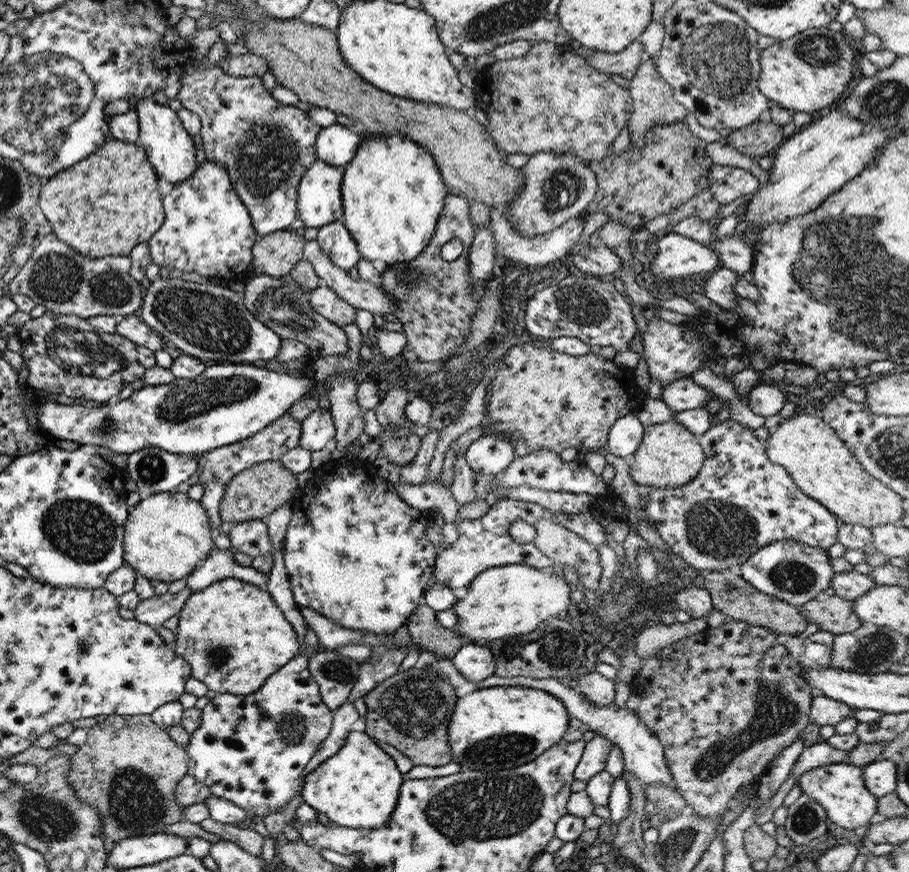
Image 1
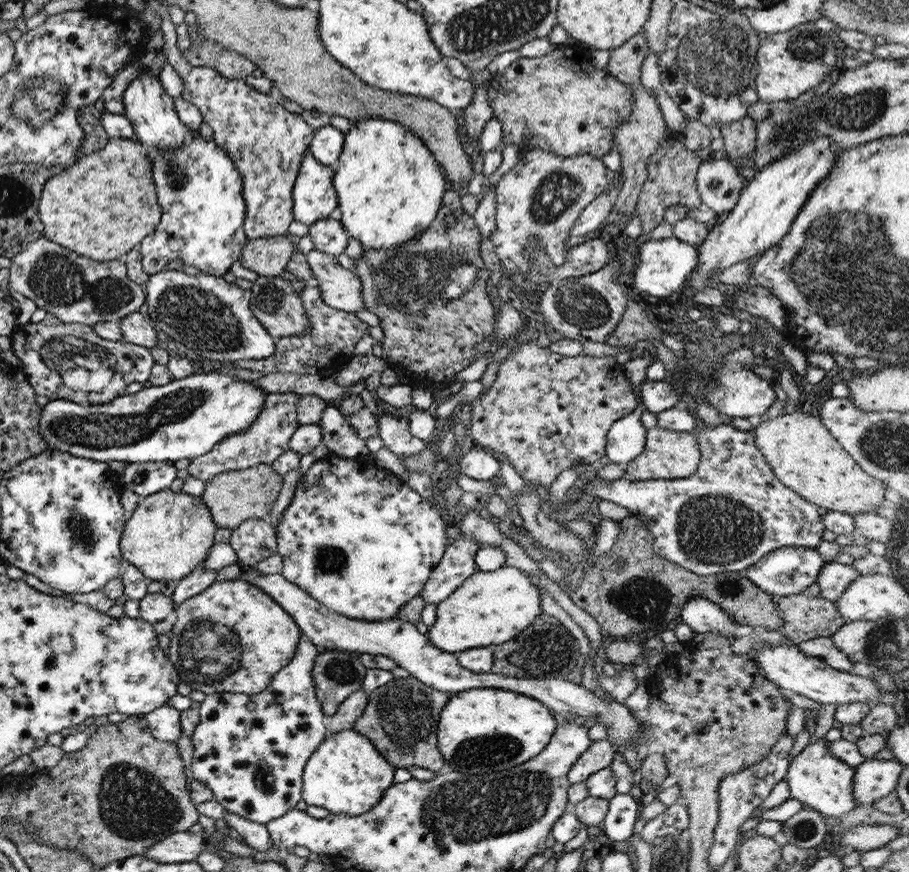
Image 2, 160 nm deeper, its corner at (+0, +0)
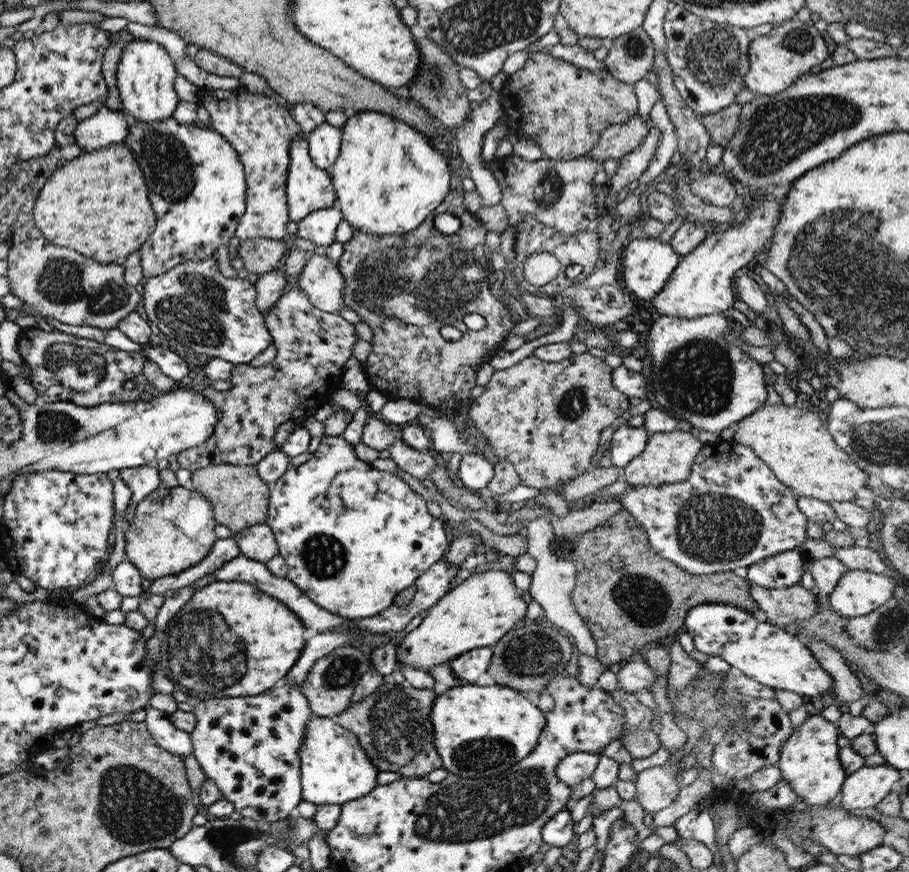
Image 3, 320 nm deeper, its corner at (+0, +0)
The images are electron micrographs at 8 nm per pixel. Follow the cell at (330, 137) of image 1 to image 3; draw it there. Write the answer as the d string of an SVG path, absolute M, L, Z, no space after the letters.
M324 122L306 136L308 156L317 168L326 170L338 158L340 131L341 129Z

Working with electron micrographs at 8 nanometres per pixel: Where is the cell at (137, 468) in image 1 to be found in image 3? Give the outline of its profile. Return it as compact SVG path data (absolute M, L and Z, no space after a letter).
M154 464L121 468L118 470L118 477L126 484L131 496L126 509L126 526L131 523L137 504L153 490L159 488L160 478Z

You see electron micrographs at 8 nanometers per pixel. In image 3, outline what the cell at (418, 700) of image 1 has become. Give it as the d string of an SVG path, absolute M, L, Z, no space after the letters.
M381 683L372 693L356 703L349 703L334 721L352 732L359 746L367 754L377 771L394 772L402 778L423 778L427 773L442 768L435 754L429 708L435 692L429 688L413 688L406 683Z

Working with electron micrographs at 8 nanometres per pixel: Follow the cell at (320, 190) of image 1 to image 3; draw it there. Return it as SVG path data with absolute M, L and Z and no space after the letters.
M293 137L289 142L289 164L285 181L288 219L299 222L309 212L329 208L336 200L331 179L326 170L317 168L308 156L306 137Z

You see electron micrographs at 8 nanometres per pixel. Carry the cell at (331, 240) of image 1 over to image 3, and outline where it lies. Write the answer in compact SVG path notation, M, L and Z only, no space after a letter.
M335 200L329 208L309 212L296 222L295 236L309 240L316 250L321 251L335 241L335 228L341 219L342 214Z

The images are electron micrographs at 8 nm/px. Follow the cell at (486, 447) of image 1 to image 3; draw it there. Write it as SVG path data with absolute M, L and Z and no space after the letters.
M476 453L462 455L457 466L458 482L469 491L486 488L492 472L492 465L481 454Z

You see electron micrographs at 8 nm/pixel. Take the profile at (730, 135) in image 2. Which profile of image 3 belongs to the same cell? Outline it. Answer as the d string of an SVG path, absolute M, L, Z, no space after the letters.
M733 102L728 107L721 108L716 113L702 114L699 117L700 123L708 132L710 144L725 148L728 140L736 131L736 124L740 106Z

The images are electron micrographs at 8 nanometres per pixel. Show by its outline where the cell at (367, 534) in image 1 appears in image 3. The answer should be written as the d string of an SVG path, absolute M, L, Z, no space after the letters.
M321 436L318 449L312 452L311 457L299 466L288 466L285 472L269 485L269 488L269 506L267 506L267 518L264 524L274 535L278 554L287 566L286 579L317 606L343 619L369 618L369 616L389 608L397 592L411 587L417 576L423 574L431 564L437 563L446 553L447 544L449 544L444 530L446 522L442 518L435 519L430 516L425 507L425 500L413 492L401 477L386 471L379 471L370 463L357 459L355 453L352 452L352 446L340 436Z

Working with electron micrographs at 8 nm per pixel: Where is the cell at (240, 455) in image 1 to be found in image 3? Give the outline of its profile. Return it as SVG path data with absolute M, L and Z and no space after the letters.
M297 286L277 299L272 307L264 312L262 319L275 346L274 358L260 367L253 367L248 363L235 364L228 378L230 387L225 392L217 392L208 386L202 389L202 396L216 408L218 419L213 432L210 432L204 443L193 445L176 454L179 468L194 471L212 464L254 465L265 454L279 450L272 441L275 428L279 424L301 418L303 414L310 414L315 406L328 402L341 386L344 364L351 357L351 346L357 340L353 324L343 320L336 313L315 308Z

